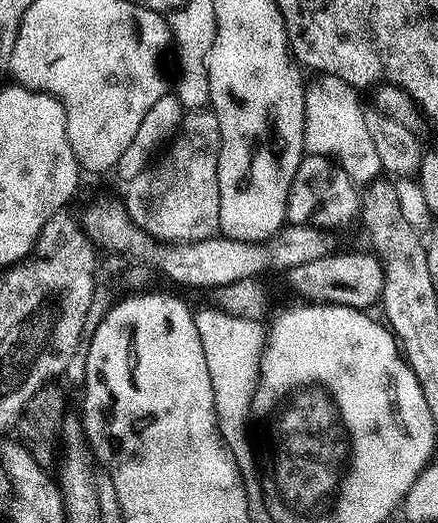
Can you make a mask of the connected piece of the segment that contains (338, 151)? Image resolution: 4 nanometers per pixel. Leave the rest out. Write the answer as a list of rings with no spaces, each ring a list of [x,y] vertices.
[[[325,74],[306,84],[306,152],[329,156],[359,186],[369,186],[383,175],[376,145],[368,134],[366,115],[358,106],[359,93],[340,78]]]

